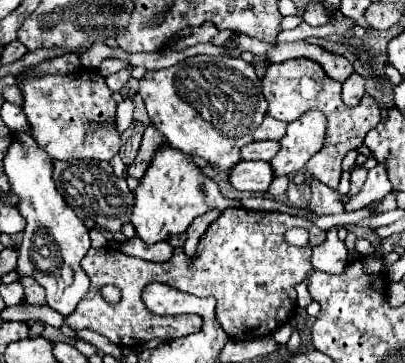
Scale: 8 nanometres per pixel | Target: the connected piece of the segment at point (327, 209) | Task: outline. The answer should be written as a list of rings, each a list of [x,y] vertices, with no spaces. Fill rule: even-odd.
[[[311,178],[309,182],[311,186],[311,212],[315,214],[343,214],[343,202],[339,200],[339,194],[331,188],[327,188],[325,184],[319,184],[317,180]]]

